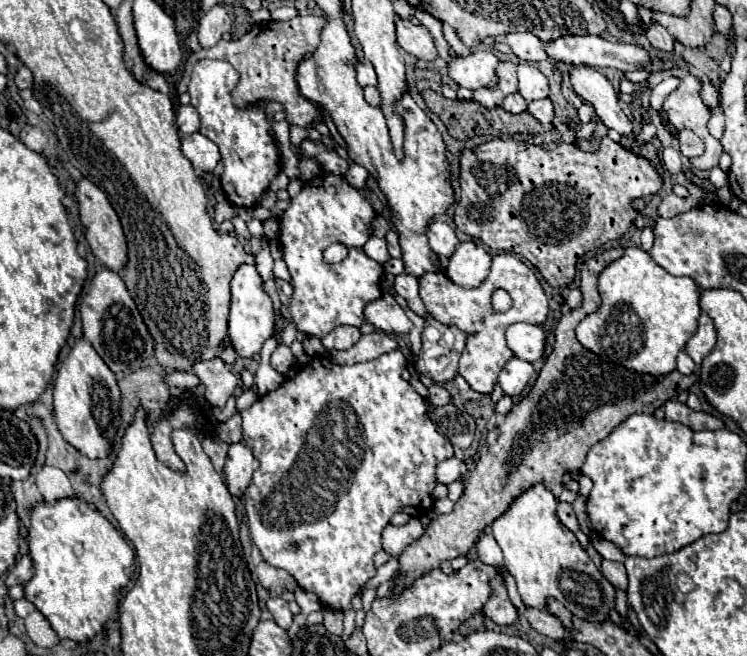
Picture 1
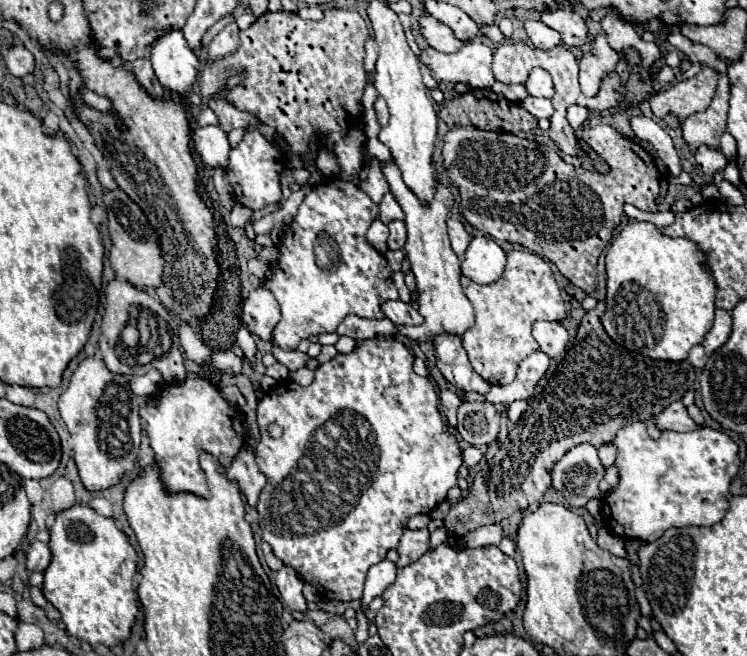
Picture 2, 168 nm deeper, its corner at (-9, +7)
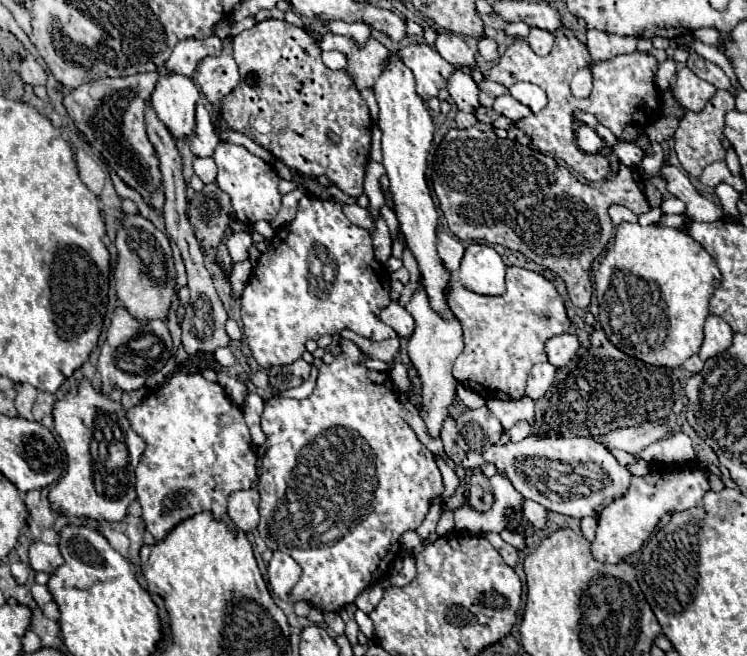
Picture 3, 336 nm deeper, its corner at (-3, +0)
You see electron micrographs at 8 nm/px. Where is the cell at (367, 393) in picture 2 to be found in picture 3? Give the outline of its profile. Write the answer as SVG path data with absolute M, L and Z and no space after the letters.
M341 341L341 347L345 351L343 355L335 357L335 361L331 365L323 363L319 367L319 377L317 377L315 389L307 399L273 397L265 403L265 409L263 409L263 415L261 415L261 427L263 427L269 443L271 443L271 447L267 449L267 455L261 459L261 477L259 477L259 495L261 495L259 515L261 515L261 521L259 521L257 531L261 533L261 537L265 539L269 549L279 549L283 553L289 553L299 563L299 567L303 571L299 583L289 591L287 599L291 603L307 601L309 605L313 605L319 611L341 611L345 605L353 603L363 589L381 581L389 573L391 563L397 559L397 555L401 551L399 537L409 529L415 531L423 523L423 519L429 511L431 497L443 493L443 479L441 479L441 473L439 473L439 469L433 461L433 453L425 445L421 445L415 431L405 423L403 405L399 401L399 395L393 391L391 379L385 373L369 371L365 367L355 365L357 359L365 359L359 353L359 347L355 347L355 343Z

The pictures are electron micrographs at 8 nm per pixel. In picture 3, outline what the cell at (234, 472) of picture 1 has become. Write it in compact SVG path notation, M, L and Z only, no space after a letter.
M255 489L235 491L229 499L229 517L237 531L249 533L257 529L259 523L259 493Z

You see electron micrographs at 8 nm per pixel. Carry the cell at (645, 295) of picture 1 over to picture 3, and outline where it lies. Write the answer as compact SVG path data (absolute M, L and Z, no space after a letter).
M621 223L615 233L613 249L607 251L595 273L599 323L607 339L623 353L659 367L681 367L703 343L703 323L709 315L709 299L719 283L721 275L713 257L687 231L657 227L655 223L647 227L641 227L639 223Z

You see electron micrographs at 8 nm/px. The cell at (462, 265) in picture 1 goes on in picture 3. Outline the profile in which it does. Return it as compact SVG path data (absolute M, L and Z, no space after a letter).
M473 243L465 249L459 281L465 289L479 295L505 293L505 263L493 247Z

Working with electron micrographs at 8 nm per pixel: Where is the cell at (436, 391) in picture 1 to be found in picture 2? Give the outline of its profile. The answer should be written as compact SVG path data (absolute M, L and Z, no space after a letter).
M441 390L439 400L441 400L441 410L443 410L443 414L445 414L449 426L455 428L455 426L457 426L455 412L457 412L457 408L459 408L459 404L461 404L461 398L459 398L453 390Z

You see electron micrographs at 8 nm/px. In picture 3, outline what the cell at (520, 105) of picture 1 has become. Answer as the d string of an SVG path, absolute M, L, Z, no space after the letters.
M483 79L483 81L479 83L479 89L485 91L487 95L491 95L491 97L501 97L501 95L507 93L507 87L503 87L503 85L495 83L495 81L489 81L489 79Z

